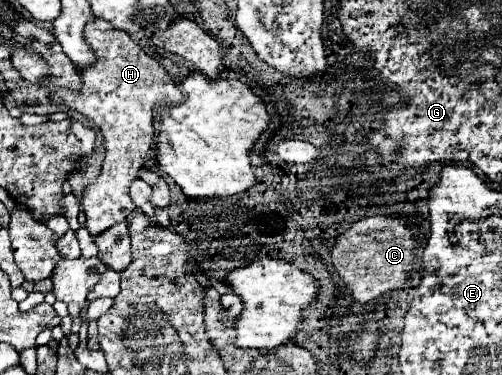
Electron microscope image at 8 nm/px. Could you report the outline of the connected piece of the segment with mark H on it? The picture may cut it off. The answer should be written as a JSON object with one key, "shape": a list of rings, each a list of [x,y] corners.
{"shape":[[[93,19],[85,27],[85,37],[97,53],[97,65],[81,71],[83,89],[71,93],[69,89],[59,89],[53,97],[55,105],[67,105],[87,119],[91,119],[105,137],[107,155],[103,161],[101,175],[93,185],[83,191],[81,205],[87,213],[87,231],[91,237],[101,235],[115,223],[125,221],[135,205],[129,197],[129,185],[143,167],[145,157],[155,147],[153,133],[153,105],[167,105],[181,101],[179,87],[169,79],[161,63],[149,57],[127,33],[115,29],[105,19]]]}

